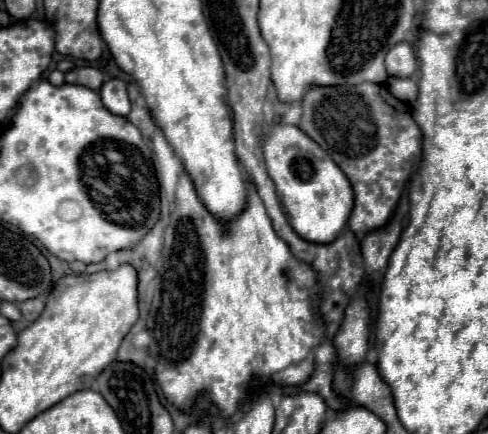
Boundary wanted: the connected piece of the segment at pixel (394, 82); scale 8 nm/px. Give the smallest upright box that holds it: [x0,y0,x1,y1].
[387,77,417,103]

